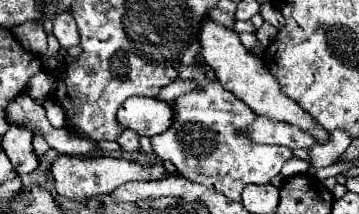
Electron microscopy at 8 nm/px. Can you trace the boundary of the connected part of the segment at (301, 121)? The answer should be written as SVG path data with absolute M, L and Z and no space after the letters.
M207 19L205 27L201 29L201 45L203 45L203 49L201 49L201 61L213 65L213 69L215 69L217 79L221 81L221 85L227 91L231 91L237 99L241 99L243 103L247 103L255 113L269 115L269 117L273 117L277 121L287 121L287 123L293 123L297 127L303 127L305 131L315 133L317 143L327 143L329 141L329 133L317 129L317 123L297 103L293 103L289 97L281 95L281 89L277 87L277 81L273 79L273 75L265 67L263 59L251 55L243 47L243 43L239 41L239 35L235 31L225 29L223 25L217 25L211 19Z

